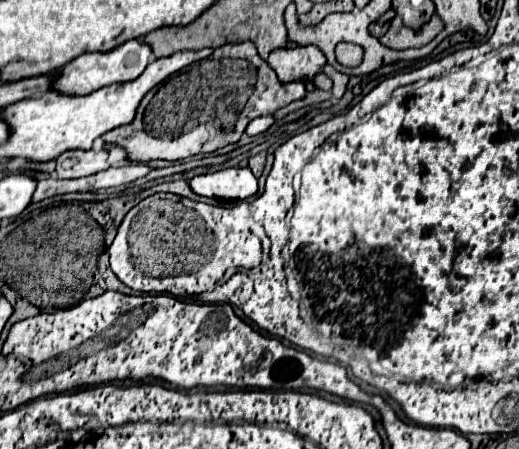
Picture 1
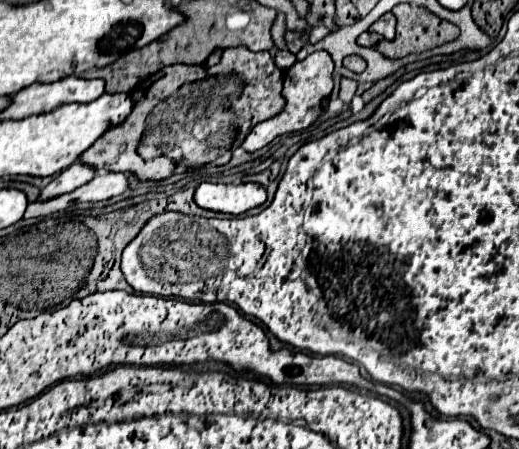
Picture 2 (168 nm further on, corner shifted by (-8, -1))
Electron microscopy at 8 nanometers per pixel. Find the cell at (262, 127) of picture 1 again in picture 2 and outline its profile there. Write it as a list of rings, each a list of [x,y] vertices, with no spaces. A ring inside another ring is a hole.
[[[316,51],[316,53],[308,55],[304,61],[298,61],[290,69],[286,69],[284,71],[284,91],[282,91],[282,97],[286,99],[286,107],[282,109],[282,113],[252,127],[252,131],[248,133],[248,137],[244,139],[244,143],[240,147],[246,153],[254,153],[254,151],[266,147],[278,135],[308,129],[320,117],[322,101],[332,93],[332,87],[334,87],[332,73],[334,73],[334,63],[326,51]]]

